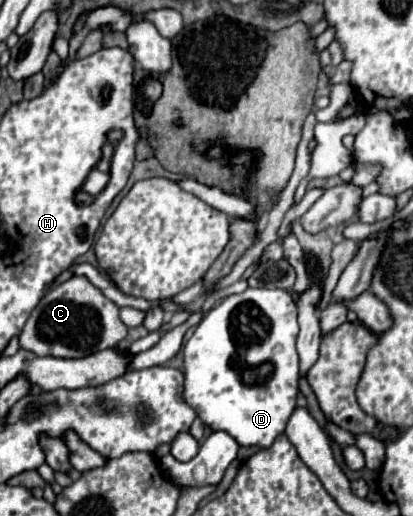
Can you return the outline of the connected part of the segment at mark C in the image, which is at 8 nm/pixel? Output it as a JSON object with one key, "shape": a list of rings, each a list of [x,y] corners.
{"shape":[[[72,275],[68,281],[52,287],[40,303],[34,307],[32,315],[28,317],[22,333],[20,333],[20,347],[38,355],[38,357],[86,357],[104,349],[118,345],[128,333],[128,327],[120,321],[120,309],[112,301],[108,301],[98,287],[94,287],[86,277]]]}

